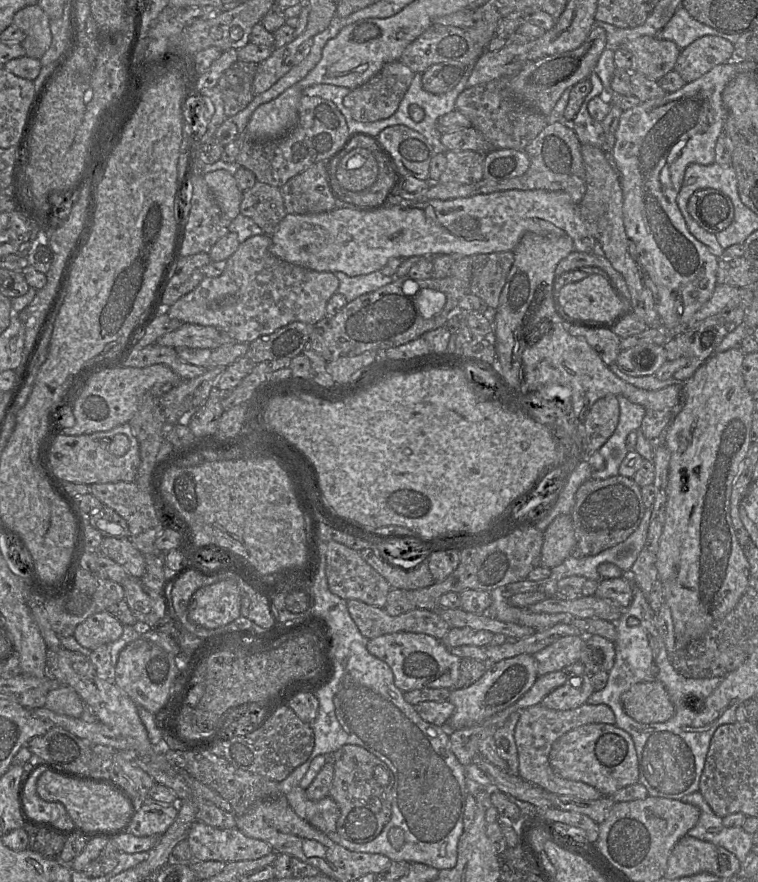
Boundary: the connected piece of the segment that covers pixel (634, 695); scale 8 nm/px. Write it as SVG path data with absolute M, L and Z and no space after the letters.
M658 681L633 684L621 695L621 703L631 718L643 724L666 722L675 714L665 687Z

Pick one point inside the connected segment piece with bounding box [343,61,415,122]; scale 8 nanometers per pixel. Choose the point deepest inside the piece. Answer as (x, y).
(379, 98)

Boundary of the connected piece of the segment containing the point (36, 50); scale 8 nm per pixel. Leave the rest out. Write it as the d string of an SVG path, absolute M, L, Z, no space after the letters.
M39 5L26 6L15 14L13 25L26 34L22 42L26 56L41 59L52 43L48 14Z

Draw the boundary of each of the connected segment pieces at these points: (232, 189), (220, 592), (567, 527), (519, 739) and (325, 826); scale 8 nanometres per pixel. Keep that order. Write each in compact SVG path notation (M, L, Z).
M219 169L208 172L203 177L222 211L231 221L235 219L240 214L243 191L234 175Z
M232 579L199 588L188 604L190 622L205 629L223 627L240 616L239 589Z
M571 514L557 516L543 533L541 565L553 568L569 557L576 545Z
M538 703L518 712L520 712L519 721L514 731L519 760L518 775L522 779L555 794L574 796L583 800L601 798L602 793L593 786L557 775L550 765L549 754L553 743L574 728L592 723L615 724L616 720L612 709L606 704L585 703L575 709L554 710Z
M298 785L293 787L285 796L299 817L323 833L337 832L340 809L330 795L320 800L310 800L306 795L306 790Z

